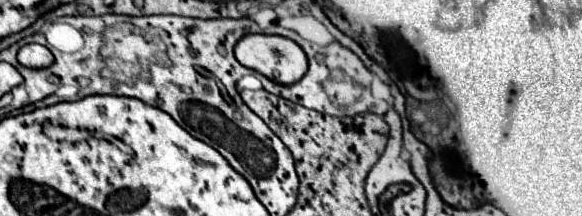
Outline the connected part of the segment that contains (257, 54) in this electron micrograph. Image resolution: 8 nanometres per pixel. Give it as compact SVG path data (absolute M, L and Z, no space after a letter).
M249 33L249 35L241 37L239 43L235 45L235 59L243 67L253 69L279 85L293 85L307 71L307 57L305 57L303 49L295 41L279 37L279 35L251 35Z

